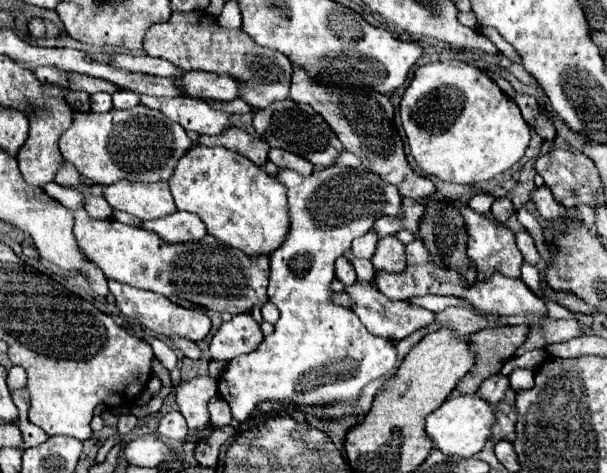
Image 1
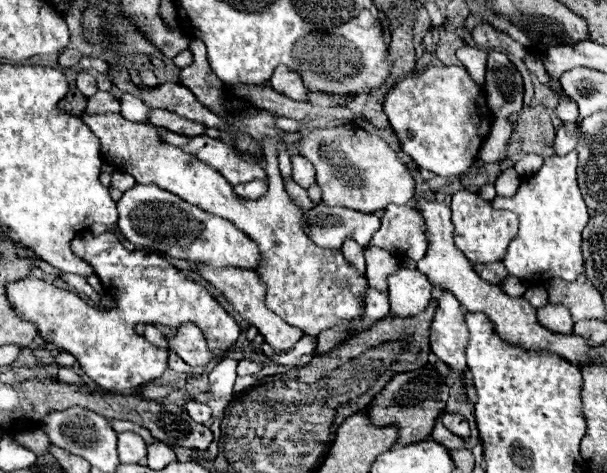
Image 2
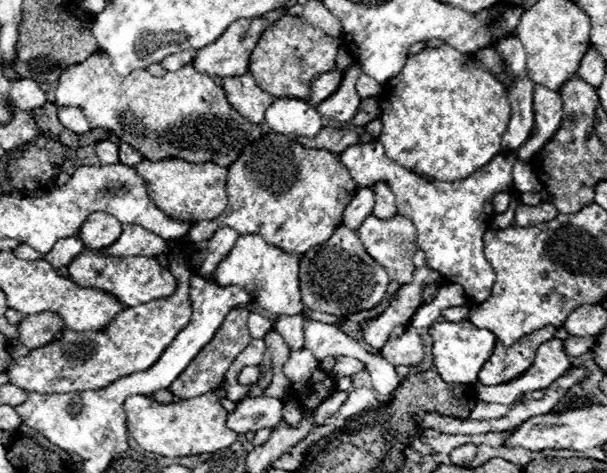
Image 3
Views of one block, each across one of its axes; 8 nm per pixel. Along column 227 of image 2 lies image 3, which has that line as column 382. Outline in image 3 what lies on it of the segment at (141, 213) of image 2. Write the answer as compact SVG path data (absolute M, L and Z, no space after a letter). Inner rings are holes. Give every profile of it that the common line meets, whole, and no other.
M396 214L388 220L380 220L376 216L368 216L360 228L356 230L356 234L360 236L362 246L366 248L366 252L388 272L388 276L392 280L396 280L398 284L408 284L412 282L412 272L414 272L414 264L412 264L412 256L416 254L418 246L416 246L416 226L412 224L412 220L408 220L402 214Z

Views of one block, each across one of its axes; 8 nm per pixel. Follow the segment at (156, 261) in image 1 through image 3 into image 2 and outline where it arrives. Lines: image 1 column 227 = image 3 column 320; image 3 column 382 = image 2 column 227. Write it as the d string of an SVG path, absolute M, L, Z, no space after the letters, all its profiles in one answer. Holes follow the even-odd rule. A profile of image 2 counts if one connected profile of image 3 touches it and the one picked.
M200 264L196 274L200 274L204 280L208 280L214 288L222 290L224 296L230 300L230 304L238 310L238 314L248 320L252 326L256 326L260 330L260 334L264 336L264 340L272 346L272 350L276 352L290 352L296 342L304 336L302 330L286 324L282 318L278 318L274 312L270 312L266 306L264 306L264 284L260 282L260 278L256 276L254 270L238 270L238 268L222 268L222 270L216 270L216 268L210 268L206 264Z

